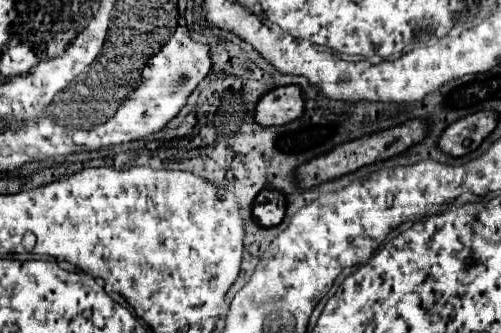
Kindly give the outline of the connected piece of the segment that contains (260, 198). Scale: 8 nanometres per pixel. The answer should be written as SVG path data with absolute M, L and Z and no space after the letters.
M261 190L253 202L253 220L263 226L271 228L277 226L285 216L285 198L277 192Z

